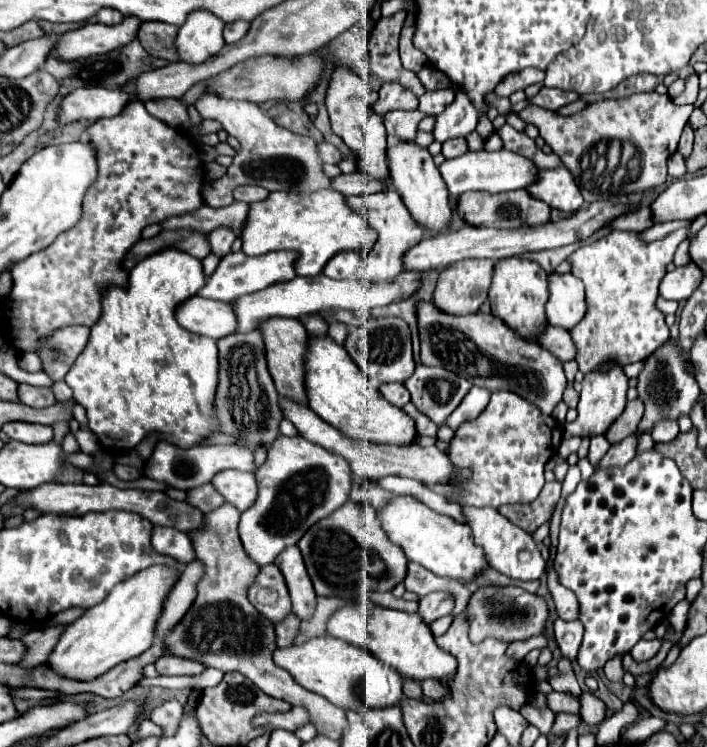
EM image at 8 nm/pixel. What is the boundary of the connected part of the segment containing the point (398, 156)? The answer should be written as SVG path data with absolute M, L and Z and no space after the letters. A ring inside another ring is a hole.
M398 142L396 146L388 148L388 164L390 164L390 178L394 188L400 192L408 212L412 218L422 224L428 232L440 234L452 222L452 208L450 208L450 194L438 168L426 148L420 148L416 142Z

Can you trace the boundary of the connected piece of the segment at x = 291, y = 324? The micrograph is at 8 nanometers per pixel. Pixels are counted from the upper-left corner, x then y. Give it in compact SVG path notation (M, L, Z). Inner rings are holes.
M266 318L266 322L262 322L262 326L256 326L256 328L262 330L262 336L264 336L266 362L278 394L296 402L306 402L304 356L308 348L308 332L304 324L300 320L290 320L290 318Z

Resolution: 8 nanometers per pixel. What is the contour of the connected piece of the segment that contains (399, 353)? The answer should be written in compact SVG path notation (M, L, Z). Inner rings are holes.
M388 316L388 318L374 318L366 320L362 330L354 328L346 342L344 342L346 352L352 356L352 360L360 366L360 370L374 382L380 382L378 392L382 398L386 398L392 406L402 408L404 404L410 402L410 394L406 390L404 380L408 380L414 374L414 358L412 358L412 338L410 338L410 328L402 318ZM388 382L388 384L382 384Z

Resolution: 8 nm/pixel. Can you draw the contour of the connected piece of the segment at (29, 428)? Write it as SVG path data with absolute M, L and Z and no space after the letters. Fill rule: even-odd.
M8 422L2 428L10 440L18 440L24 444L46 444L52 440L52 428L44 424L24 424L24 422Z

